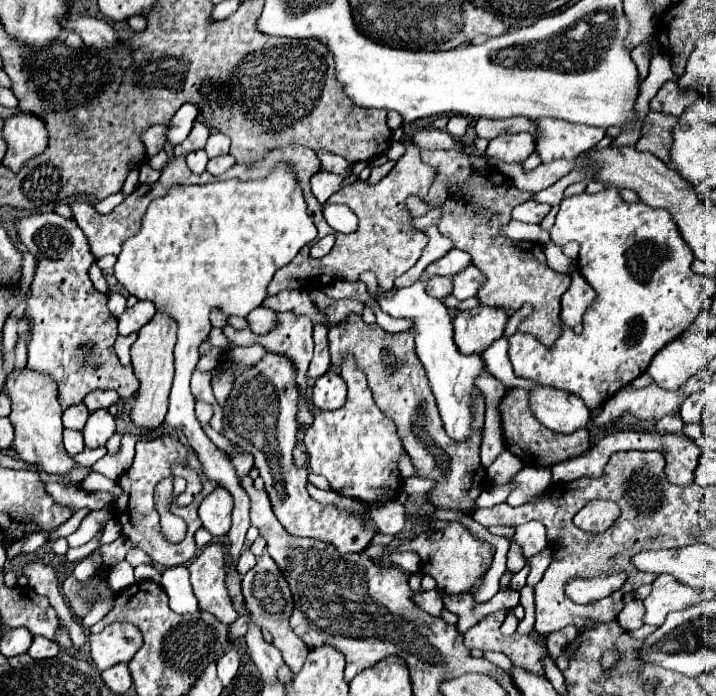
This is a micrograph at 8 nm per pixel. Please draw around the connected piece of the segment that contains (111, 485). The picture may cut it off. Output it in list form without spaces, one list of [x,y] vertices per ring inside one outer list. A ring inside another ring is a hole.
[[[89,472],[87,478],[81,482],[81,488],[87,490],[87,492],[97,492],[97,490],[103,490],[103,492],[109,492],[111,494],[111,502],[115,502],[119,496],[121,496],[121,486],[117,480],[111,480],[99,472]]]

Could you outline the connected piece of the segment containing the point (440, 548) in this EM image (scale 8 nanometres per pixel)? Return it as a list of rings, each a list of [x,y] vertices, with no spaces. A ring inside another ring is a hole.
[[[449,522],[447,528],[437,532],[427,532],[413,540],[405,540],[399,550],[415,550],[421,556],[421,570],[437,580],[437,590],[441,594],[475,594],[483,584],[483,578],[493,560],[493,546],[477,540],[467,528],[459,522]]]

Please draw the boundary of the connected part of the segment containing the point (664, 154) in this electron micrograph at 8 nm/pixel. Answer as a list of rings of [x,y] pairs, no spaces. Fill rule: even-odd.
[[[651,112],[649,124],[643,130],[641,140],[637,142],[637,150],[651,152],[661,162],[671,162],[671,142],[673,142],[673,126],[677,124],[677,116],[665,112]]]

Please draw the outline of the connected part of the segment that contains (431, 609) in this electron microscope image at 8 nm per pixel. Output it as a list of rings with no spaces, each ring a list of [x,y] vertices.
[[[419,590],[419,592],[413,592],[411,598],[413,598],[415,606],[419,606],[421,610],[425,610],[433,616],[439,616],[439,612],[443,608],[443,600],[437,590]]]

